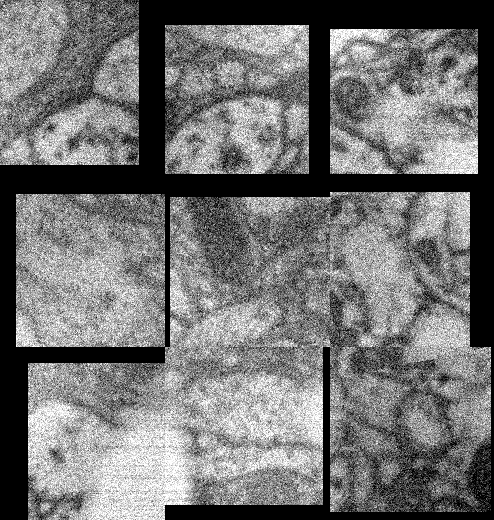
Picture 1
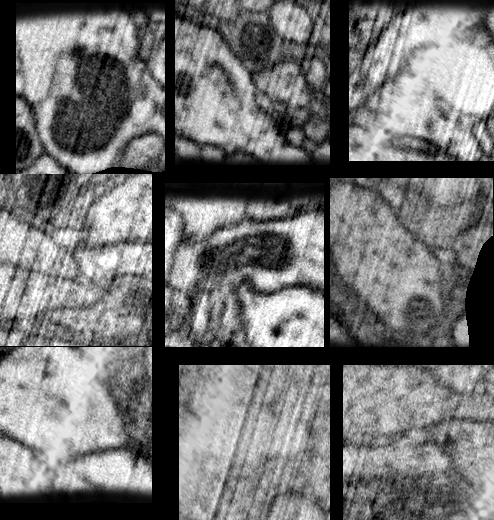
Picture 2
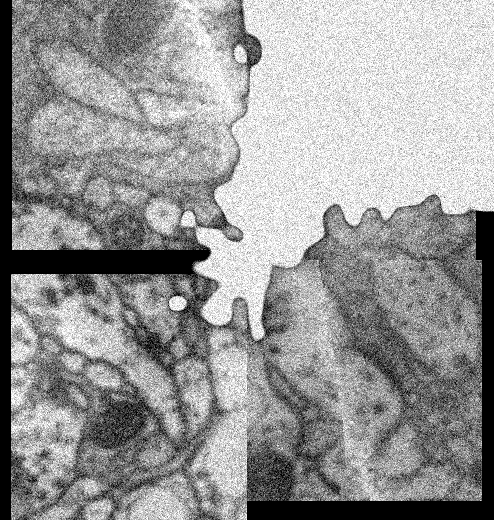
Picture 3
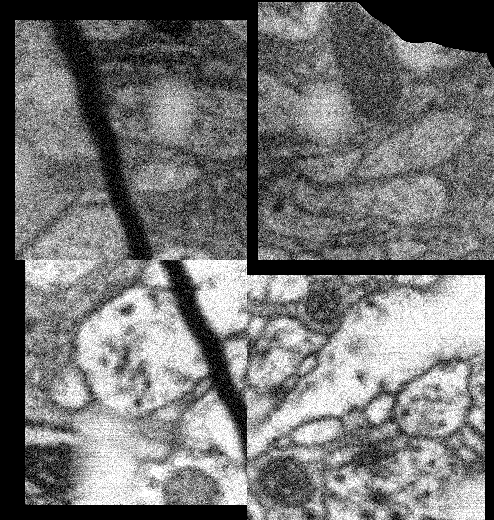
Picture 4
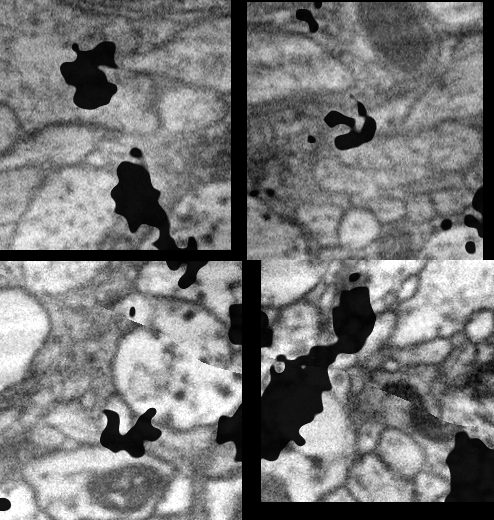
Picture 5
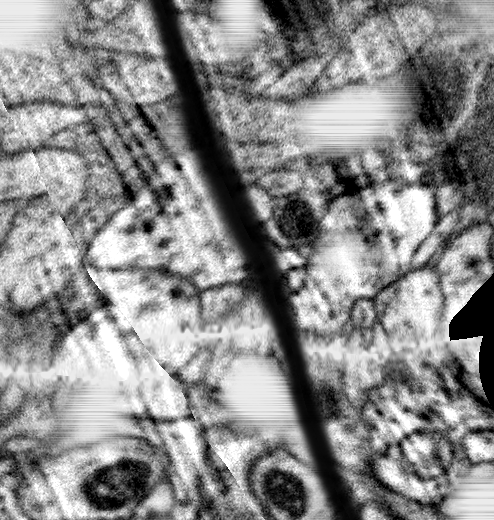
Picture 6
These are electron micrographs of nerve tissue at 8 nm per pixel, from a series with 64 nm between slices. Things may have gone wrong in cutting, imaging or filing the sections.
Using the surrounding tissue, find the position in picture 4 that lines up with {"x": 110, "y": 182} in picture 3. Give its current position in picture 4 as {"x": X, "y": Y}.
{"x": 364, "y": 250}

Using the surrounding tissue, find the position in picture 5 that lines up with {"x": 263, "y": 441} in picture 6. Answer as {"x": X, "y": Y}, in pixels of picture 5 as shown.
{"x": 320, "y": 475}

